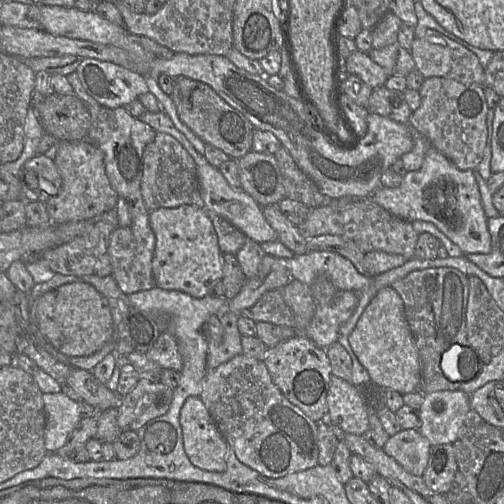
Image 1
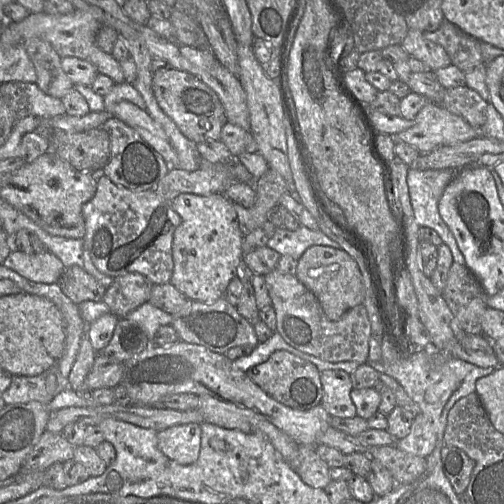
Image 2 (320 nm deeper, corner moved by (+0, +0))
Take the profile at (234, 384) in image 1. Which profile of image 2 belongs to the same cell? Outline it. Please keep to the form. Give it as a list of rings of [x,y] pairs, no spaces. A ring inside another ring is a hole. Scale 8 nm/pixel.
[[[300,445],[301,464],[295,469],[302,481],[313,487],[324,489],[332,478],[329,474],[329,466],[315,451],[315,448]]]

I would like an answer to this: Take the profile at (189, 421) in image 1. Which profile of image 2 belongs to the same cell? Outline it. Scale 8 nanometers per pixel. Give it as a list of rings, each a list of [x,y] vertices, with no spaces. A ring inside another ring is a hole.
[[[179,424],[158,431],[157,445],[169,459],[181,465],[192,464],[198,459],[200,452],[200,424]]]

